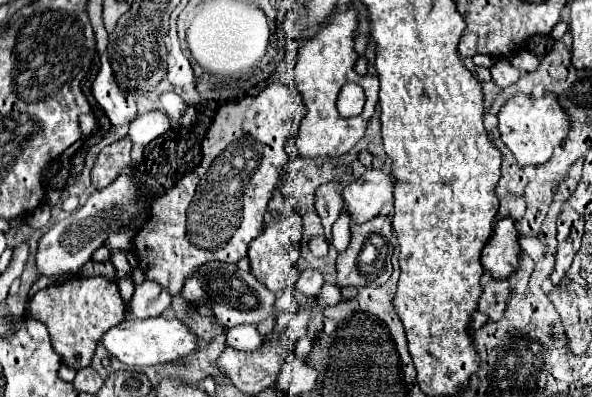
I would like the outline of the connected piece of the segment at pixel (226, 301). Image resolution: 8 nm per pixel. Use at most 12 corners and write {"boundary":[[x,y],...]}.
{"boundary":[[203,263],[181,297],[225,327],[277,317],[277,295],[235,263]]}

